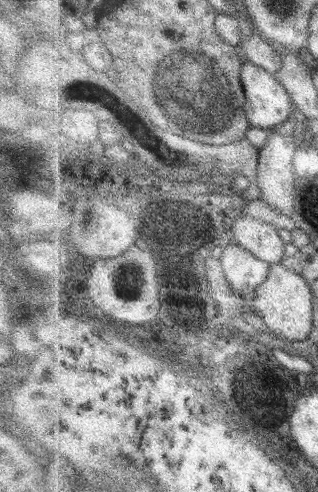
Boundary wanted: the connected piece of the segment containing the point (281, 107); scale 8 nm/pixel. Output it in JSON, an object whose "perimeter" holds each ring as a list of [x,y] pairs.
{"perimeter":[[[245,61],[246,113],[253,127],[276,130],[297,110],[290,91],[273,73]]]}

